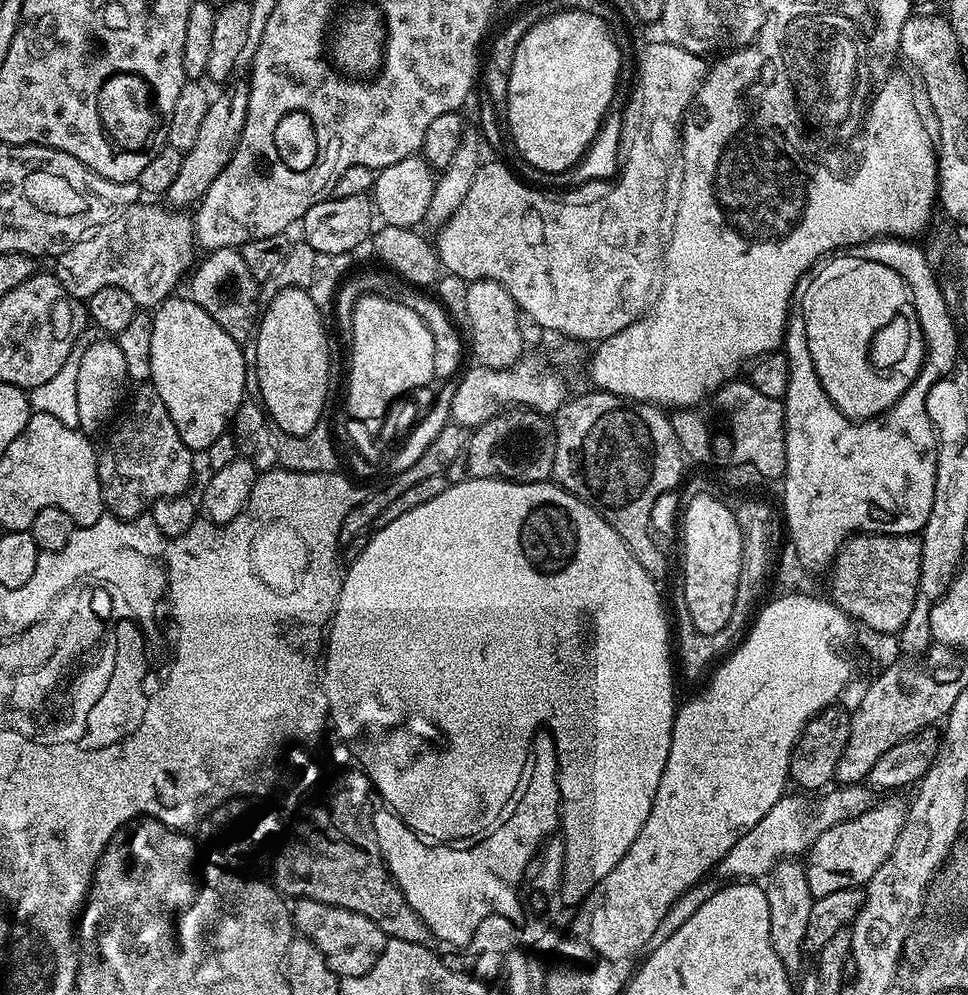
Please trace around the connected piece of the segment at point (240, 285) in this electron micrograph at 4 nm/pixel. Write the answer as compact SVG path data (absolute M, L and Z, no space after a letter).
M235 247L214 248L205 256L208 257L191 273L190 299L202 306L202 310L206 310L206 314L210 314L210 318L214 318L214 322L218 322L218 326L222 326L222 330L230 334L230 338L241 342L251 341L262 315L261 281L256 280L254 274L250 274L246 258L242 258L242 254Z

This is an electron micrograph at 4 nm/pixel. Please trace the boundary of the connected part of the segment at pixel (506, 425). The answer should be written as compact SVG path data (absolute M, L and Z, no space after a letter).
M504 410L492 416L469 435L462 464L468 467L467 475L474 480L511 480L513 484L542 484L552 476L556 430L547 415L531 410Z

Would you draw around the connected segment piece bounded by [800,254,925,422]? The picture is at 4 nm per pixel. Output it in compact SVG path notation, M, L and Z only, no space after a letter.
M836 254L828 262L812 281L807 281L808 289L800 300L804 341L810 346L814 370L820 371L832 399L848 412L852 420L863 422L870 420L872 412L878 412L880 408L889 412L902 394L906 394L908 374L917 376L924 365L924 335L919 324L909 323L906 339L910 356L906 364L893 368L900 372L900 376L892 378L898 378L898 382L889 382L885 376L879 378L878 372L873 370L846 370L846 344L867 347L895 316L909 311L910 293L907 282L890 266L882 266L882 262L870 262L858 254Z

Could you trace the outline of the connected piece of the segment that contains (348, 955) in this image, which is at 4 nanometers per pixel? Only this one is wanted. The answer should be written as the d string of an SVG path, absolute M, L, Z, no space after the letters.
M297 899L295 904L291 909L295 931L322 950L330 970L334 970L337 976L361 976L378 962L389 937L377 924L370 922L370 918L317 900Z

